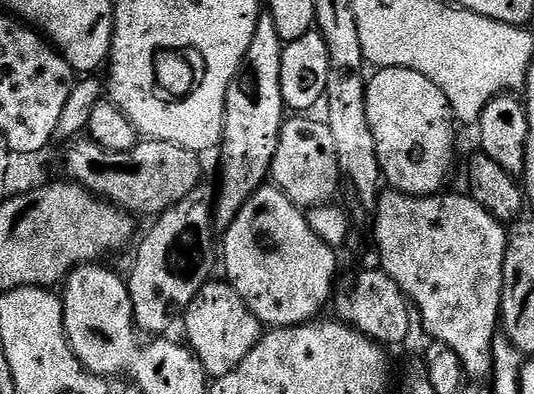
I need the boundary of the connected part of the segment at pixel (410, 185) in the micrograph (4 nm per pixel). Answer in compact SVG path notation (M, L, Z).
M378 68L368 77L365 85L365 109L367 110L367 122L371 122L371 134L375 134L375 150L379 154L384 183L392 191L403 192L406 196L438 195L444 189L441 187L448 182L449 175L453 172L453 159L457 156L457 132L453 129L455 117L452 108L449 106L447 94L443 94L443 90L439 90L439 86L435 86L435 82L431 82L431 78L423 78L423 74L419 74L415 70L407 70L406 68Z

